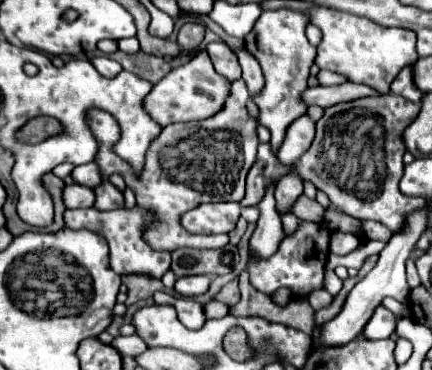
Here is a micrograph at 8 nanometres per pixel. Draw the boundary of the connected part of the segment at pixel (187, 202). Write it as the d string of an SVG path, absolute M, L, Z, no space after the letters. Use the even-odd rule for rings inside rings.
M242 78L232 82L232 94L226 102L226 106L202 120L202 122L182 122L182 124L170 124L162 130L160 138L156 138L148 152L146 162L142 168L142 174L134 178L134 170L122 162L112 152L112 146L118 142L118 122L102 112L102 110L90 110L90 126L100 142L100 152L96 156L96 164L102 170L104 180L108 180L110 174L120 172L128 186L136 192L138 206L150 210L156 214L156 222L146 230L146 240L156 250L176 250L176 248L198 248L198 250L216 250L212 246L226 246L228 236L200 236L190 234L180 226L180 216L200 202L224 202L224 200L242 200L244 198L244 184L246 174L252 168L256 160L256 148L258 148L258 136L256 136L256 118L252 118L246 110L250 94L246 90L246 84ZM190 234L190 246L188 236Z

